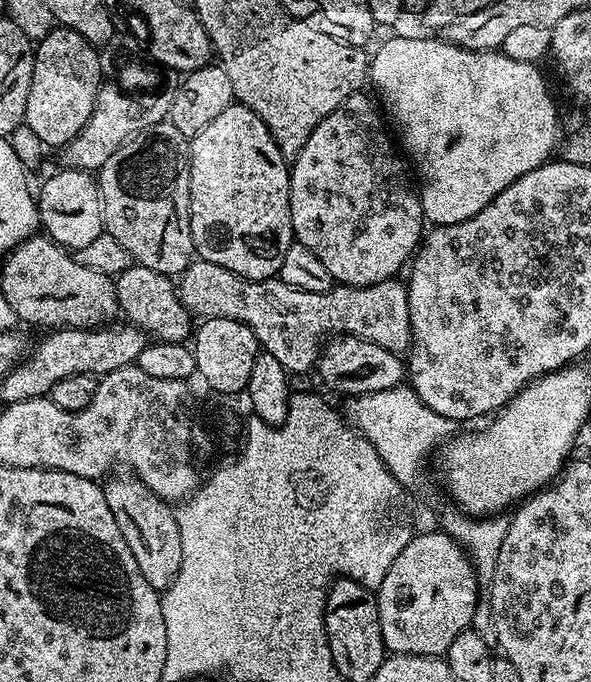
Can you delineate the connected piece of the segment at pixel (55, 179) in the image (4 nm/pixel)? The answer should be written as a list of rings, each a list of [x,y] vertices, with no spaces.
[[[61,167],[44,185],[38,188],[40,228],[48,239],[65,250],[90,246],[104,232],[104,215],[100,209],[100,186],[91,172]]]

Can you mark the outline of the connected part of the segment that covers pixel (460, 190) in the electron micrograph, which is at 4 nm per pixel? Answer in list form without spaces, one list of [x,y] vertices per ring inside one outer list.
[[[392,36],[389,40],[381,42],[380,49],[376,53],[374,51],[371,53],[370,84],[376,87],[377,93],[375,92],[375,95],[386,113],[387,119],[391,123],[393,120],[397,130],[400,131],[401,141],[399,140],[399,143],[402,148],[402,143],[404,143],[405,149],[403,148],[403,151],[405,153],[408,151],[412,155],[412,160],[416,163],[421,178],[424,179],[421,184],[418,184],[418,195],[425,221],[429,225],[453,224],[454,222],[462,222],[466,218],[474,218],[478,214],[478,210],[482,210],[490,201],[498,198],[498,194],[502,194],[502,190],[506,190],[506,186],[510,186],[510,182],[522,178],[522,174],[530,174],[530,170],[534,170],[553,159],[555,152],[552,151],[555,148],[557,151],[562,144],[560,112],[556,109],[556,100],[552,97],[551,90],[548,89],[548,80],[539,72],[540,70],[537,65],[530,62],[514,62],[514,58],[507,56],[503,50],[475,52],[474,50],[466,50],[462,46],[449,44],[443,38],[423,40],[420,36]]]

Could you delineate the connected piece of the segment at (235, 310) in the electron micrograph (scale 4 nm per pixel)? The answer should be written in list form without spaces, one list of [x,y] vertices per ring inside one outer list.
[[[193,259],[191,266],[179,277],[178,291],[180,301],[185,304],[193,317],[213,320],[214,318],[230,318],[234,322],[242,322],[254,334],[254,338],[263,351],[274,354],[278,362],[282,362],[289,374],[308,372],[317,367],[326,341],[334,336],[357,336],[363,340],[374,342],[386,350],[400,354],[411,345],[412,327],[410,326],[410,306],[408,305],[408,289],[399,279],[383,280],[370,286],[355,288],[353,284],[333,286],[325,292],[307,292],[298,290],[278,278],[271,280],[248,280],[245,276],[234,274],[214,262]]]

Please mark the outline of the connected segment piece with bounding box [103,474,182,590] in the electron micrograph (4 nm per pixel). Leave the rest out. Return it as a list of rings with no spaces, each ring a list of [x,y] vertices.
[[[123,475],[117,480],[109,479],[107,481],[109,484],[103,485],[106,506],[110,506],[110,514],[114,514],[114,522],[118,522],[118,530],[122,530],[122,538],[126,538],[126,546],[130,546],[130,554],[134,554],[134,562],[138,562],[138,570],[142,570],[142,578],[146,578],[150,586],[163,590],[171,586],[182,566],[182,534],[178,530],[176,512],[169,501],[154,494],[154,490],[150,490],[136,476]]]

